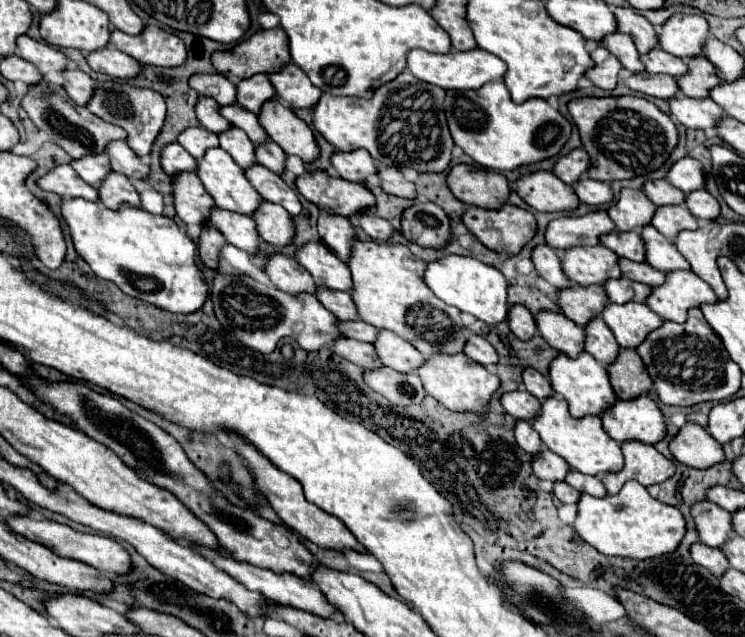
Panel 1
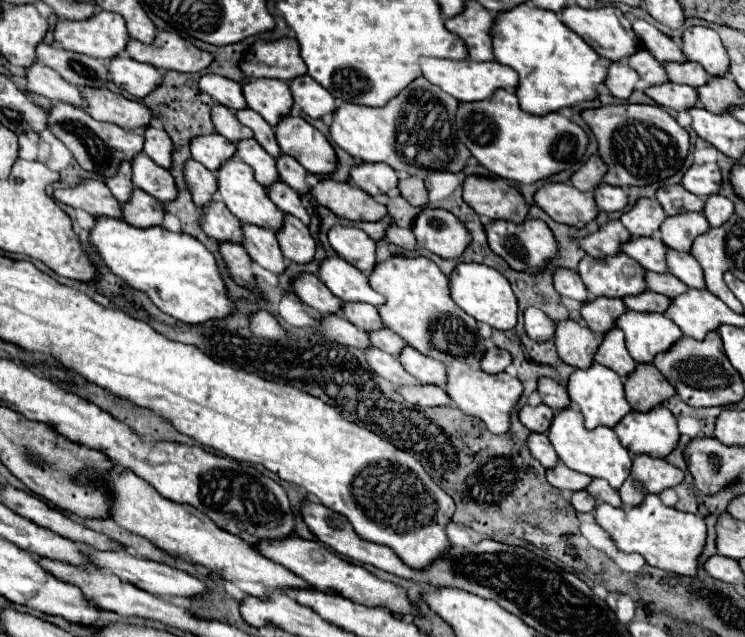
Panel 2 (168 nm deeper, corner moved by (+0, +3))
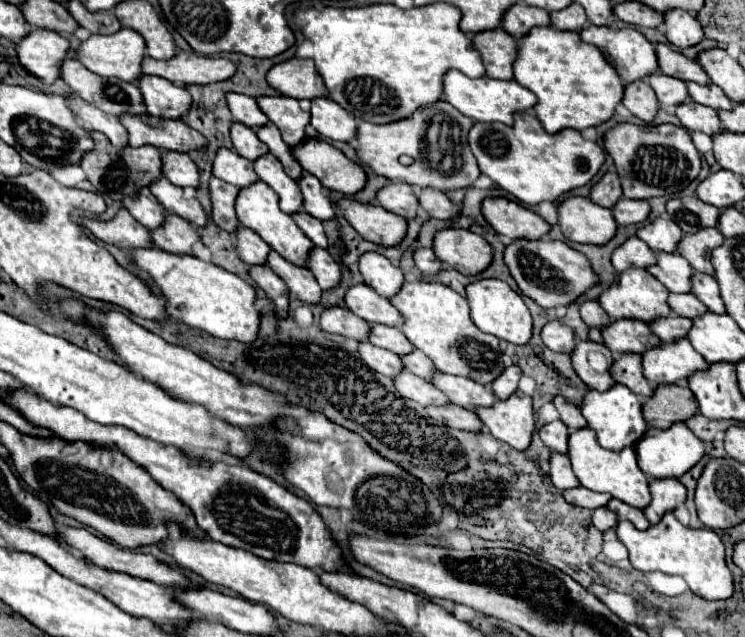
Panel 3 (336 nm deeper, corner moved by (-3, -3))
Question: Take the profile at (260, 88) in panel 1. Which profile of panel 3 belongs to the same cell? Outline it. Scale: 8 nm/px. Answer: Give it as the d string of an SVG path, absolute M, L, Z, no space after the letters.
M261 96L257 98L257 104L261 112L265 112L267 118L281 130L281 136L289 146L297 146L305 140L305 128L311 116L299 108L295 98Z

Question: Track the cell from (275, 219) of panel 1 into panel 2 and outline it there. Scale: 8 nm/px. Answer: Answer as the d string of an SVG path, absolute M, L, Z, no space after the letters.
M284 214L284 228L280 228L280 232L276 232L276 240L280 244L282 254L288 260L306 264L314 258L316 242L310 236L308 226L292 214Z

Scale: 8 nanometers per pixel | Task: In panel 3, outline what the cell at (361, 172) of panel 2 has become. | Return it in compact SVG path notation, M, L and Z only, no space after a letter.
M401 182L381 188L377 192L377 202L385 210L399 214L403 218L415 218L419 212L419 200L417 200L413 188L409 184L401 184Z

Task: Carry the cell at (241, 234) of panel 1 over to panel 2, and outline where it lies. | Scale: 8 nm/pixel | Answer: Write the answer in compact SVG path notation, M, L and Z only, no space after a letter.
M242 224L242 234L242 246L254 262L274 274L284 272L286 260L278 248L274 232L268 232L268 228L260 228L254 224Z

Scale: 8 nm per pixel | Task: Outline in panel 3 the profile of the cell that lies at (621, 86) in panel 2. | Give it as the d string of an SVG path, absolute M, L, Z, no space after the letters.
M639 80L639 82L633 82L625 88L625 98L623 98L623 104L625 108L641 118L643 122L651 124L659 112L659 100L655 98L655 92L651 90L651 86L645 82L645 80Z

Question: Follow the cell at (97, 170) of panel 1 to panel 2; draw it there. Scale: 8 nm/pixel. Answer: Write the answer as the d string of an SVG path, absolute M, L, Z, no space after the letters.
M124 162L124 164L120 164L116 176L110 176L110 178L106 180L106 186L110 188L112 196L114 196L120 204L124 204L124 202L130 198L130 192L132 192L132 188L134 188L134 186L132 186L132 180L130 180L130 174L132 174L130 162Z

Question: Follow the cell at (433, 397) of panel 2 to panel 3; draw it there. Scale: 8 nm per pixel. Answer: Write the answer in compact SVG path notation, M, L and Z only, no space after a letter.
M429 406L427 408L429 416L435 418L437 422L443 422L445 426L453 426L457 430L467 430L467 432L483 432L483 422L479 422L479 416L471 410L465 410L461 406Z

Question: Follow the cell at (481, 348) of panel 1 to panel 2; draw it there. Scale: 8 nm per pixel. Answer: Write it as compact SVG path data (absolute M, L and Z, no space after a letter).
M488 348L480 360L480 366L484 372L490 372L490 374L498 374L498 372L504 372L504 368L512 362L512 356L502 350L502 348Z

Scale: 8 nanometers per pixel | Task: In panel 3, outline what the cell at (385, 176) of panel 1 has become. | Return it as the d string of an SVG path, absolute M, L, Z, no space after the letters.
M423 188L419 194L419 202L421 202L421 208L425 212L429 212L431 218L451 220L451 218L459 216L459 210L453 206L453 202L449 202L449 198L439 190Z

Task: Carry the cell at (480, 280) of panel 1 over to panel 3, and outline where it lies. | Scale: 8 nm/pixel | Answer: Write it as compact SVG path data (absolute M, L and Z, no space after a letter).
M477 280L467 286L467 302L471 306L471 318L481 332L493 334L501 340L507 340L517 346L525 346L533 334L533 320L529 308L521 300L521 296L511 290L507 282L501 280Z

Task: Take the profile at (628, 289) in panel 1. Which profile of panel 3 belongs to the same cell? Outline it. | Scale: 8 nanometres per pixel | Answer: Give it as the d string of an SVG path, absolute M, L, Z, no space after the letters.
M669 316L669 318L657 318L649 324L649 328L663 340L663 342L675 342L683 336L687 336L687 330L691 330L691 320L681 316Z

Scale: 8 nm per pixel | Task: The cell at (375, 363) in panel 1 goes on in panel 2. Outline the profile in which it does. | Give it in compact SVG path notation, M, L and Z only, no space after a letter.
M368 346L368 348L364 350L364 354L366 354L366 362L370 364L370 368L372 368L376 374L380 374L382 378L390 380L392 384L396 384L396 386L418 384L418 380L416 380L414 376L410 376L392 354L382 352L382 350L374 348L374 346Z

